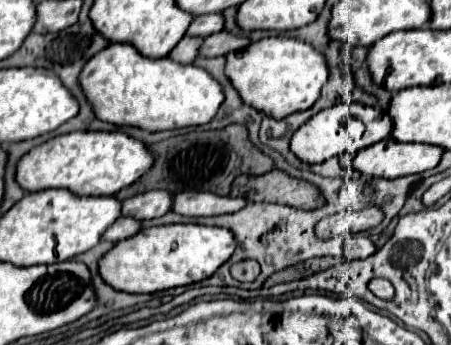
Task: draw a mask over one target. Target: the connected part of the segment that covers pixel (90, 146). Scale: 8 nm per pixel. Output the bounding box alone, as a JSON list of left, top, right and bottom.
[16,131,154,195]

